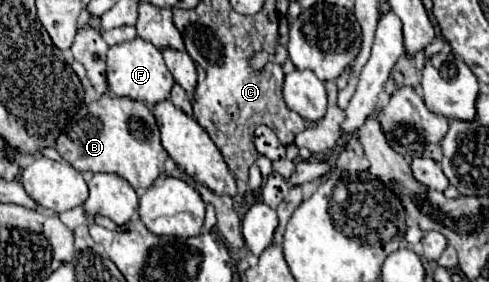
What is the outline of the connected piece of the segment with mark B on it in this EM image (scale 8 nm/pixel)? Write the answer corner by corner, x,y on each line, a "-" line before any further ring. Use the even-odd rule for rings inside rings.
104,95
84,105
56,141
56,149
74,169
86,173
120,175
134,189
148,189
164,173
166,149
160,145
160,131
152,109
140,101

